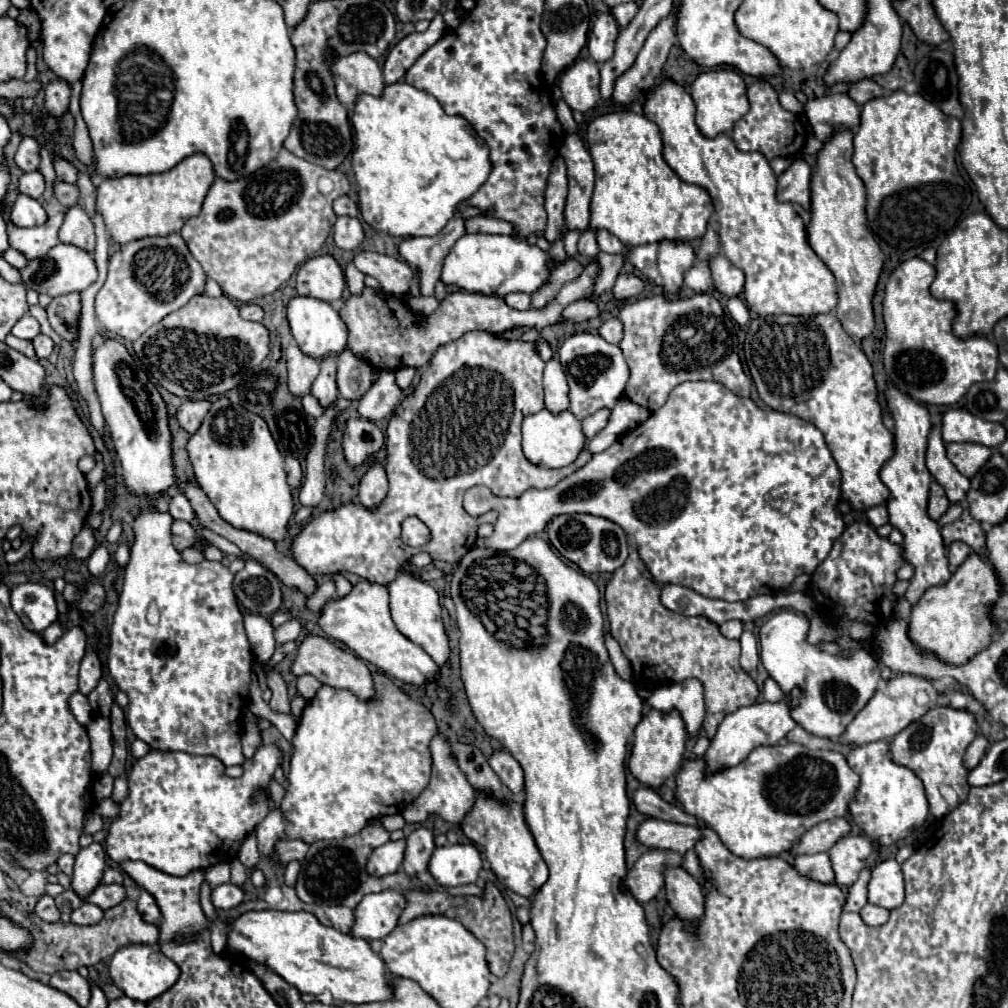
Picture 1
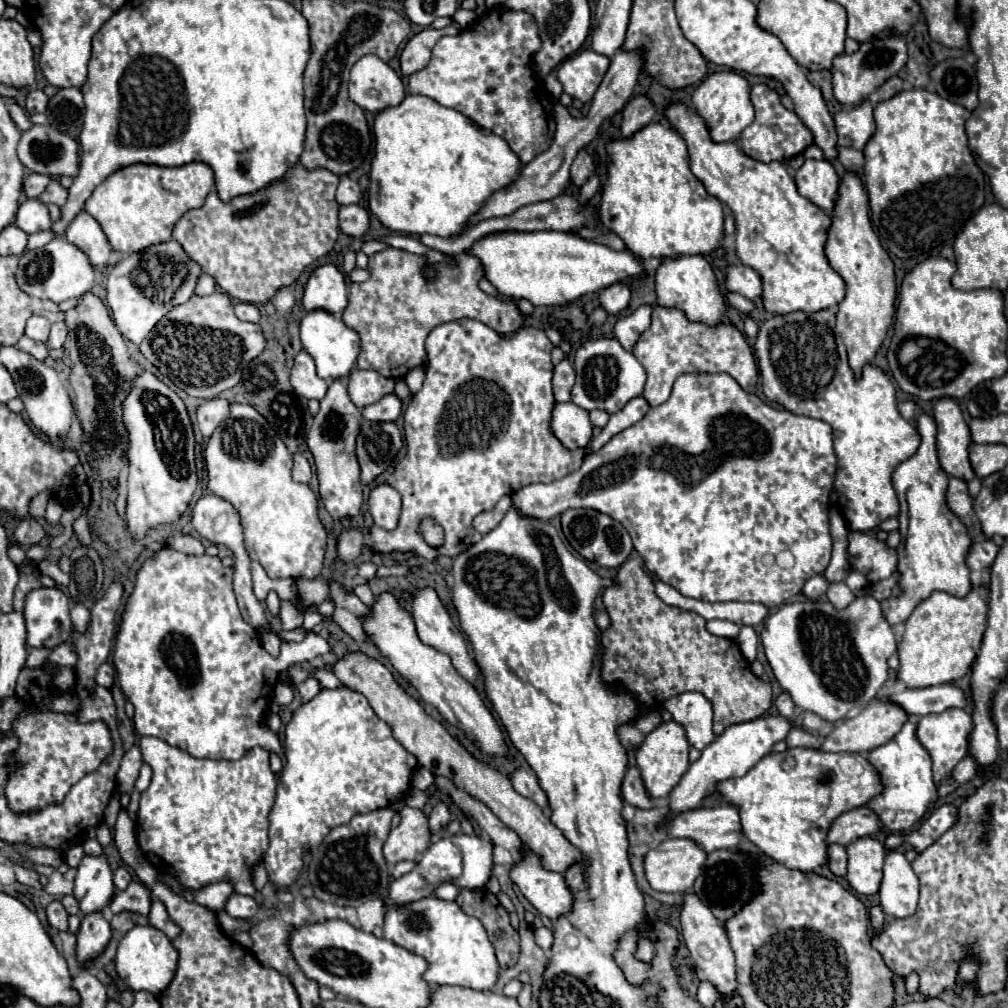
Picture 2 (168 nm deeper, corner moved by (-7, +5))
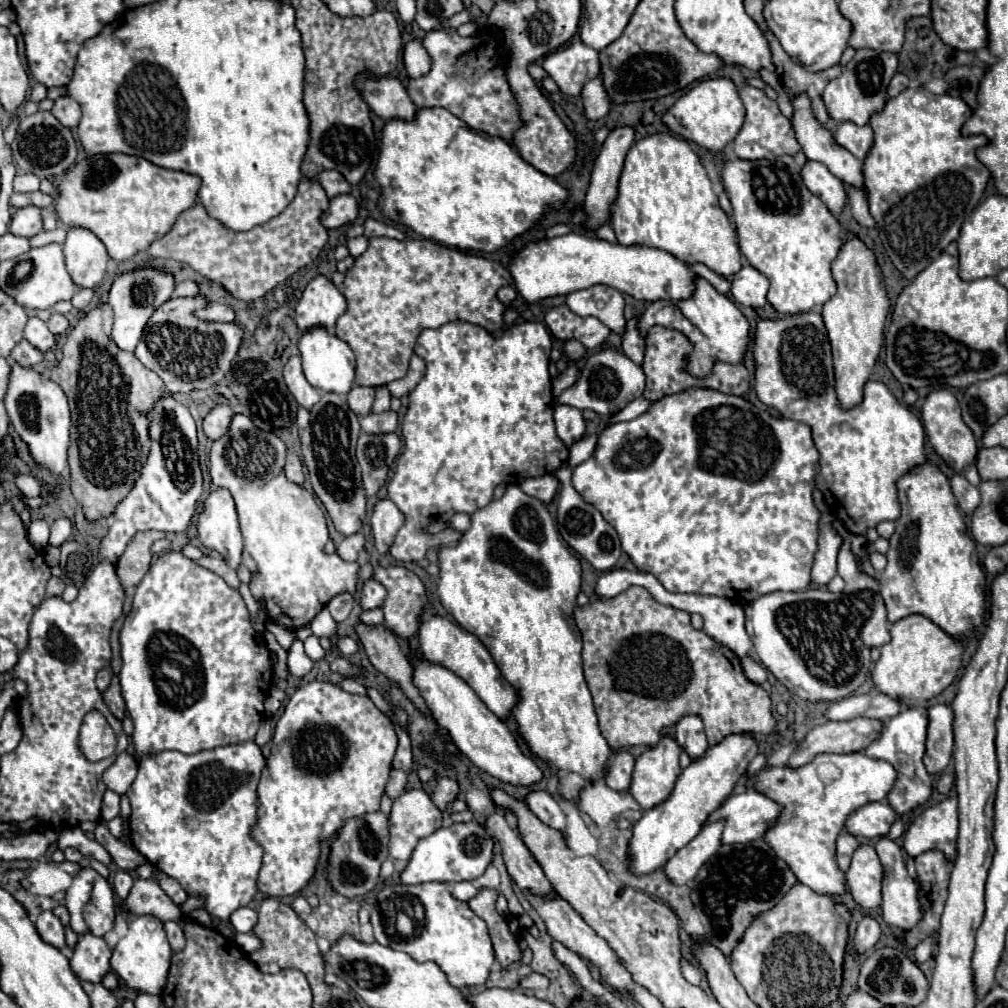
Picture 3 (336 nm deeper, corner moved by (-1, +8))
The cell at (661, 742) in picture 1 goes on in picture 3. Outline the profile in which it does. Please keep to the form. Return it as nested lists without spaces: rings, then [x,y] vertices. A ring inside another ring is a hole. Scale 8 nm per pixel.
[[[662,737],[662,741],[644,751],[636,759],[630,795],[636,799],[642,811],[648,811],[662,801],[666,801],[674,789],[678,775],[682,773],[678,765],[680,747],[672,737]]]

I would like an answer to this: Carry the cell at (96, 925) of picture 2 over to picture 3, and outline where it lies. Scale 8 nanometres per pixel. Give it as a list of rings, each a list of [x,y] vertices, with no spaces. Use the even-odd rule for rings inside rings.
[[[86,933],[78,939],[70,965],[80,979],[100,983],[104,975],[110,973],[110,957],[112,951],[106,941],[102,937]]]

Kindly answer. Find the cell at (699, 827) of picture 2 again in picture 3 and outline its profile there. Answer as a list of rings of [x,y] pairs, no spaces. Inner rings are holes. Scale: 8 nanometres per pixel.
[[[747,789],[746,793],[730,795],[718,811],[714,811],[708,823],[718,819],[726,821],[722,843],[750,843],[764,837],[764,833],[776,825],[782,813],[782,805],[774,799],[762,795],[755,789]]]

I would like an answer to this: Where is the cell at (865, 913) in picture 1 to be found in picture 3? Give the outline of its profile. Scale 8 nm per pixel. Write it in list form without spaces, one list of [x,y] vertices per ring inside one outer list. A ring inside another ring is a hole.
[[[864,917],[864,919],[858,923],[856,933],[854,933],[854,939],[852,939],[856,957],[860,957],[864,951],[872,949],[878,939],[880,939],[880,925],[878,925],[872,917]]]

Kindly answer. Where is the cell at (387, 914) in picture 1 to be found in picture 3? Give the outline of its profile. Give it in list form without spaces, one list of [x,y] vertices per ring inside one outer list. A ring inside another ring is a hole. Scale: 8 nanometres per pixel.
[[[478,821],[452,823],[448,827],[436,829],[430,837],[418,841],[400,881],[404,885],[416,885],[428,881],[444,881],[444,883],[472,881],[486,871],[486,867],[492,861],[492,851],[494,851],[494,841],[486,833],[484,825],[480,825]]]

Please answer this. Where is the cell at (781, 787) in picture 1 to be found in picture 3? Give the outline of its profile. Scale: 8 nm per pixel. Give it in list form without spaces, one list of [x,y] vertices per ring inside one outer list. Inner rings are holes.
[[[864,753],[818,755],[800,769],[764,767],[756,777],[746,781],[784,807],[778,823],[766,831],[764,841],[790,865],[798,881],[820,895],[834,899],[846,895],[848,885],[836,863],[836,839],[850,813],[866,803],[886,801],[896,783],[894,767]]]

